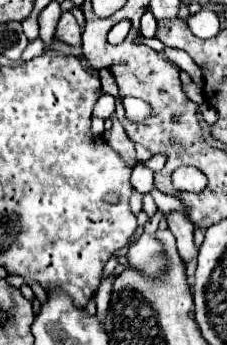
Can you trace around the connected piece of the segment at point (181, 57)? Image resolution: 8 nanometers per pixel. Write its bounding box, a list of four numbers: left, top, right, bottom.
[165,47,203,87]

